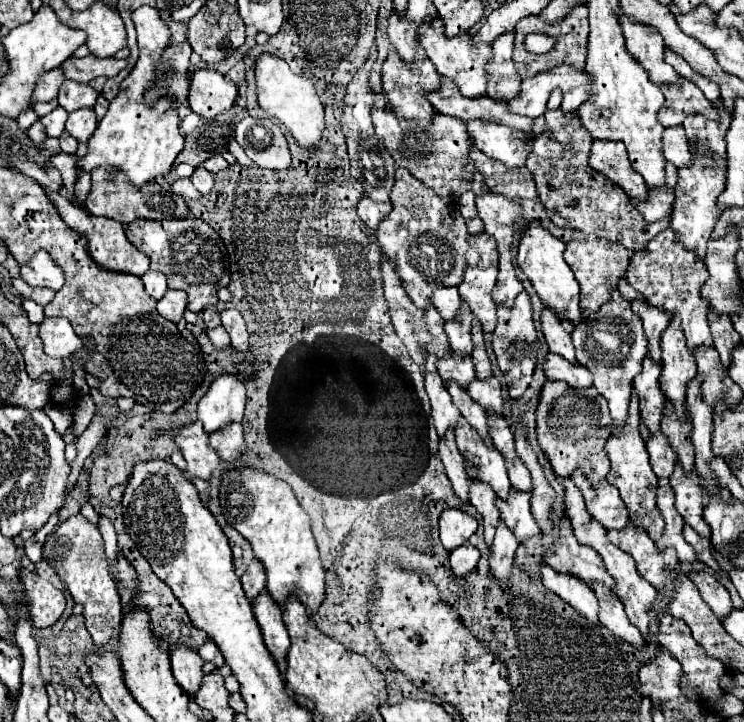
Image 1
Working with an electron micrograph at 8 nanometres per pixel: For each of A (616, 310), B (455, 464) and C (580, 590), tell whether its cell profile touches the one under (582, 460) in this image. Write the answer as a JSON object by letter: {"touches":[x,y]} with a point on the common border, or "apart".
{"A":{"touches":[607,406]},"B":"apart","C":"apart"}

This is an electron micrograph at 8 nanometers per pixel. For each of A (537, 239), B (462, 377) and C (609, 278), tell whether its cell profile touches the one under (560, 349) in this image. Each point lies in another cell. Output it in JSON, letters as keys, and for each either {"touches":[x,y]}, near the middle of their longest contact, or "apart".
{"A":{"touches":[556,314]},"B":"apart","C":"apart"}

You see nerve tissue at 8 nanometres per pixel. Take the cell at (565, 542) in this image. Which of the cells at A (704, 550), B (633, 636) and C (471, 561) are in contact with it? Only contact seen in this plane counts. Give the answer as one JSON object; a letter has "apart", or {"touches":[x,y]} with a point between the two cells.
{"A":"apart","B":{"touches":[603,585]},"C":"apart"}

